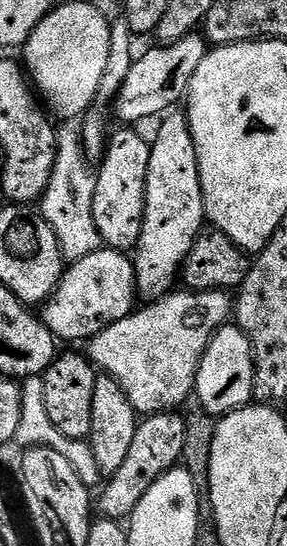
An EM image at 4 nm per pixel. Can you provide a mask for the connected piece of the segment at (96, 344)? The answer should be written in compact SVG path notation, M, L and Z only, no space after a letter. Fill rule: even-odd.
M172 291L158 302L148 313L132 311L128 317L113 323L89 342L89 360L100 374L112 377L125 391L129 403L133 403L136 413L169 413L178 410L187 400L192 400L195 392L195 376L203 356L216 332L228 324L233 317L233 301L226 292L197 293L194 291Z

